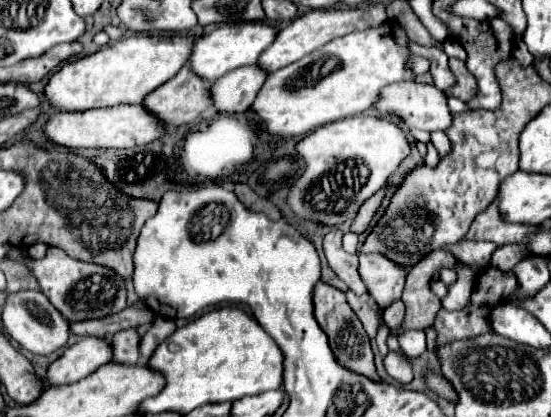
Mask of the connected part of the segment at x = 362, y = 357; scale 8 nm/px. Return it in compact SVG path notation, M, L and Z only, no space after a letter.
M319 282L315 286L315 294L313 294L313 304L315 304L315 320L321 326L321 330L327 334L329 338L329 346L333 350L335 360L345 366L347 370L355 372L355 374L363 374L367 378L371 378L373 382L381 382L377 370L375 370L375 362L373 362L373 350L367 338L367 332L363 330L359 318L355 318L355 312L351 310L345 294L333 286L327 286L323 282Z

